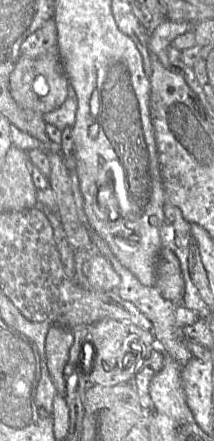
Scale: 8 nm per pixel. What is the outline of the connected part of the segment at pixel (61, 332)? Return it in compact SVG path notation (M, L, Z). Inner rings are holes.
M52 325L46 336L48 370L58 392L66 392L65 367L69 361L69 351L73 342L72 330L59 325Z

